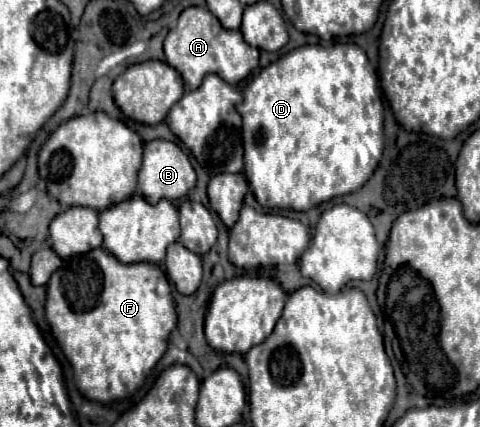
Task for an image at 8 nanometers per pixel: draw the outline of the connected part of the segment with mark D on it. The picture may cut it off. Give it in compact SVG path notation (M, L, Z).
M335 43L330 47L322 45L304 45L298 47L286 55L282 55L276 63L270 63L264 67L256 77L250 79L250 83L244 89L242 103L236 105L236 111L242 117L242 145L244 145L244 175L248 177L248 183L264 207L280 207L280 209L294 209L294 211L306 211L312 209L332 197L346 195L352 191L358 191L374 173L378 167L378 161L382 157L384 149L384 107L382 94L379 87L379 78L376 69L370 65L368 57L358 45L352 43Z

